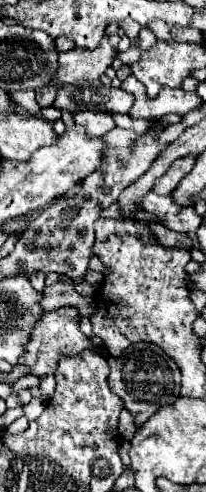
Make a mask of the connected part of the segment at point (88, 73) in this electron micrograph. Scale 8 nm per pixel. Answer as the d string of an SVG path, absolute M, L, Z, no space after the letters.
M108 35L96 49L70 49L58 53L58 71L54 79L36 91L36 101L40 107L50 107L58 95L58 89L66 83L96 81L106 67L114 61L116 49L110 45Z

